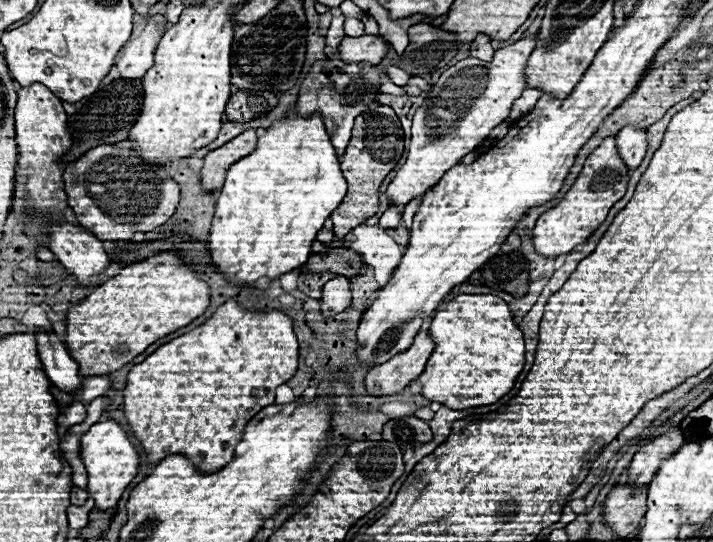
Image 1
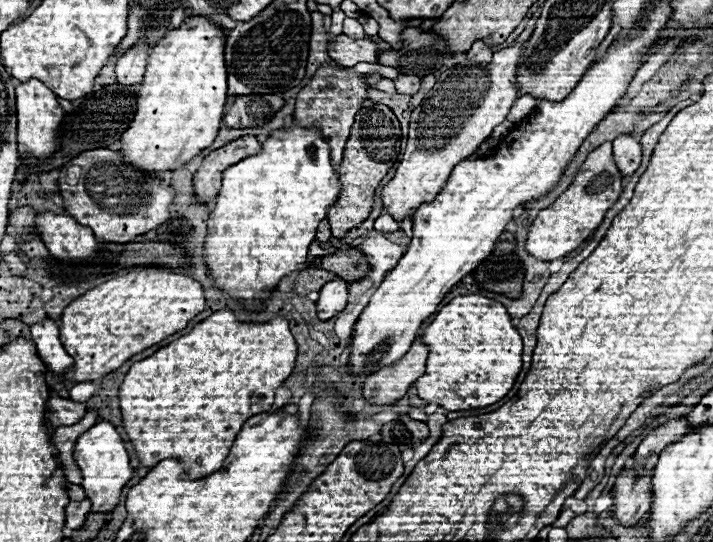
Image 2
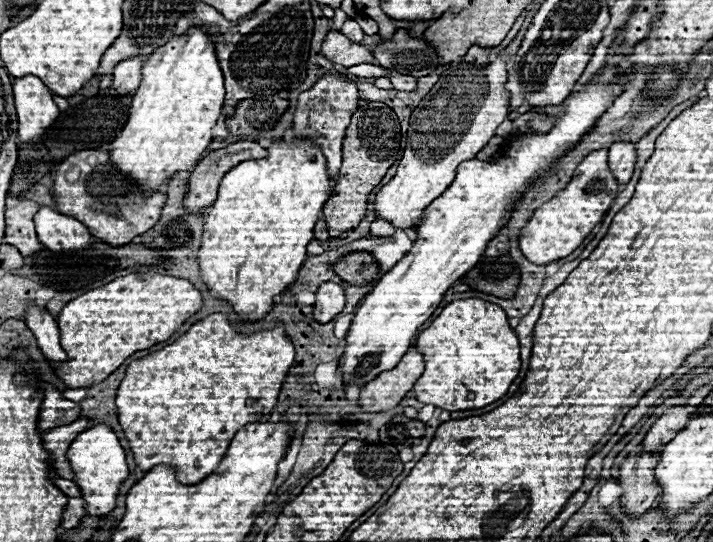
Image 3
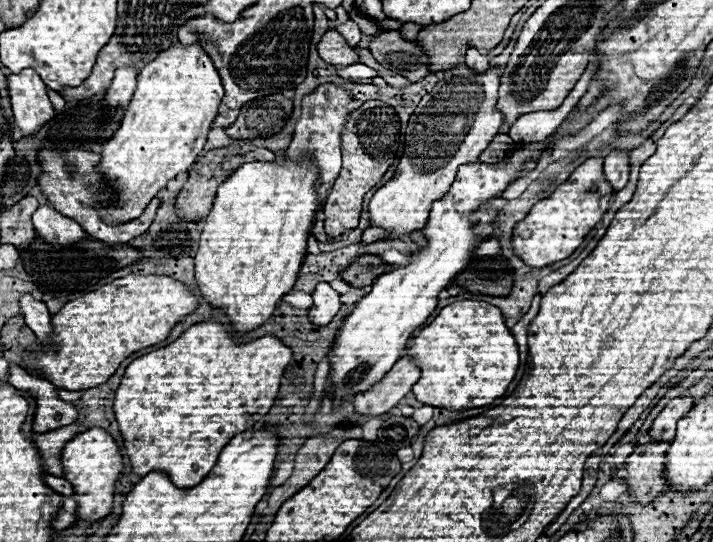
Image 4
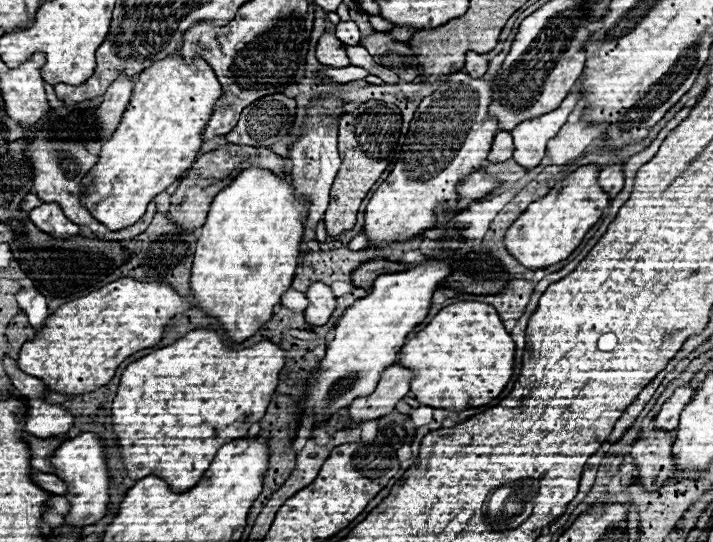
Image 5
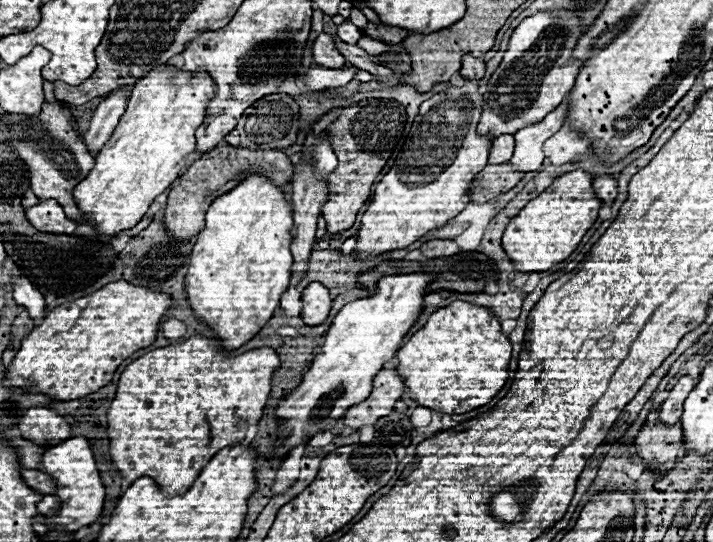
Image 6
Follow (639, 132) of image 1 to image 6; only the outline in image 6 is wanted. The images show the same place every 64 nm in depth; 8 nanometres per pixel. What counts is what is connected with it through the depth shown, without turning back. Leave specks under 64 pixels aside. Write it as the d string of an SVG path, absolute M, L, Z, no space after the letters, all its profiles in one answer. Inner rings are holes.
M604 174L596 178L596 192L604 196L604 204L610 206L612 200L618 196L618 178L614 174Z

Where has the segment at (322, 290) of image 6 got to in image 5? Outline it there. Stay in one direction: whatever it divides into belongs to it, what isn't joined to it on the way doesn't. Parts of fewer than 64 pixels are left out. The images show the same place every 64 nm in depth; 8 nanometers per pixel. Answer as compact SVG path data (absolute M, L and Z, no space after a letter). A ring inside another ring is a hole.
M316 282L310 286L306 296L310 300L310 306L304 312L306 322L312 326L324 326L336 310L336 296L332 294L332 288L322 282Z

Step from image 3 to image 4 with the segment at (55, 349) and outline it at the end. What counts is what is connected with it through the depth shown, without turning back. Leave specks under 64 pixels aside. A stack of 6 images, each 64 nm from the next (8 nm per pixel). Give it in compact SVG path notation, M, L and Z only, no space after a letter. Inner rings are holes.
M24 294L20 298L20 308L22 308L22 314L26 318L26 324L36 334L38 342L44 346L52 344L52 324L50 324L52 316L50 316L46 304L32 298L30 294Z

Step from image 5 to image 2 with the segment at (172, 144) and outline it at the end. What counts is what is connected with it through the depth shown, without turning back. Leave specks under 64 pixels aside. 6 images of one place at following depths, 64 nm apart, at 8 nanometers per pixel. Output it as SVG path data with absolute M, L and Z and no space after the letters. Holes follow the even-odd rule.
M188 16L182 26L166 32L150 54L138 90L136 116L120 138L124 162L144 168L144 172L162 174L184 166L214 142L228 90L224 46L226 30L206 16Z

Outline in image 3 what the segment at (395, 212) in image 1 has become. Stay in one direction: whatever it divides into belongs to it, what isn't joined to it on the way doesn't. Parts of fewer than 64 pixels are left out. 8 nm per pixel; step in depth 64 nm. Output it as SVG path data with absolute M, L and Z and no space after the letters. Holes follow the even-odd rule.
M378 218L372 222L372 228L370 228L370 236L392 236L396 232L396 228L384 220L384 218Z

